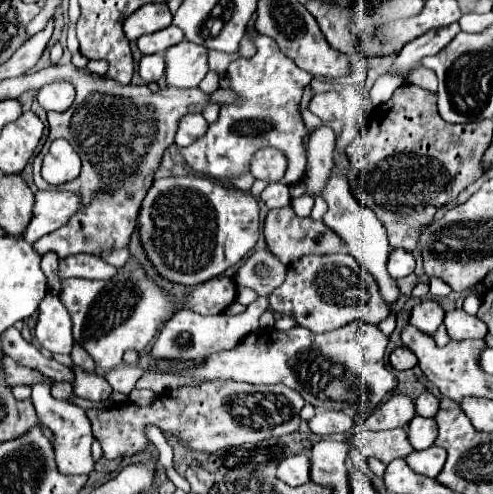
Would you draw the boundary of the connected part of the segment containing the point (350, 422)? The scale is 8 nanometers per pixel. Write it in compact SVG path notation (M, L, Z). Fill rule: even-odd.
M318 411L310 419L310 431L316 435L332 435L344 433L354 427L354 417L344 411Z

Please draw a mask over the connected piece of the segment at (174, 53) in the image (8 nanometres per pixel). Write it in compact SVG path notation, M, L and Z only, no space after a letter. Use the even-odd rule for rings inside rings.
M188 39L166 49L166 85L178 89L198 87L208 73L206 47L194 45Z

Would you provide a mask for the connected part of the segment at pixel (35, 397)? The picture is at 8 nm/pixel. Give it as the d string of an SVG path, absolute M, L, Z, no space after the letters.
M52 381L46 383L36 383L32 387L32 403L34 403L34 409L38 413L38 421L40 425L48 427L52 433L54 433L54 453L56 453L56 463L58 463L58 469L66 475L88 475L92 473L96 461L92 457L92 451L90 451L90 445L92 445L92 427L90 427L90 421L88 417L84 417L84 413L80 411L82 417L78 417L78 407L68 403L68 401L56 401L52 395L50 395L50 389L52 389Z

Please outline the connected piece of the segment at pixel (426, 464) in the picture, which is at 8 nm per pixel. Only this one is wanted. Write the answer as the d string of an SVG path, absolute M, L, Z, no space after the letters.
M436 445L422 451L412 451L406 457L406 463L410 465L410 469L426 477L436 477L442 471L444 461L446 461L446 451Z

